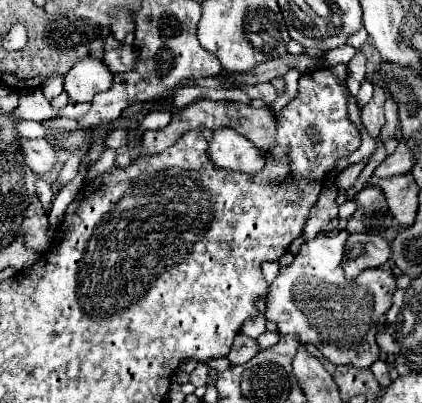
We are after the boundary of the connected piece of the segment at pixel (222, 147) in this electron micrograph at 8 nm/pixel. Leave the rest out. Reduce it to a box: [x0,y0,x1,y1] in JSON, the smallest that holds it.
[209,130,265,174]

